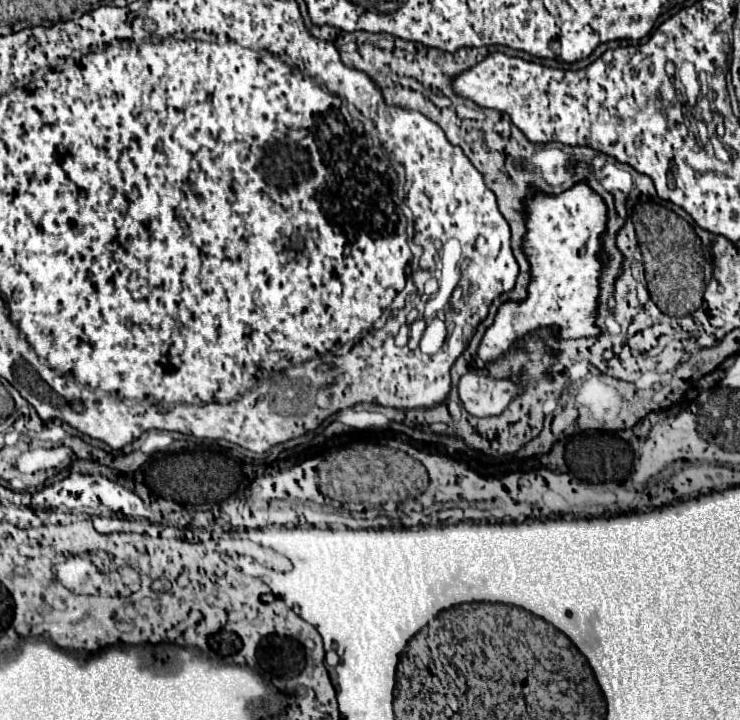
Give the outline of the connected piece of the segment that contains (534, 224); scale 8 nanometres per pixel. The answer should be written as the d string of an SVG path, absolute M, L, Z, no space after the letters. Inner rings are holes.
M578 183L572 189L560 193L560 195L544 195L536 193L532 199L528 199L528 233L524 237L524 251L530 261L531 280L528 285L528 295L524 303L504 303L498 311L492 327L486 331L478 355L484 361L494 361L502 353L506 353L514 339L524 337L526 333L538 329L538 327L560 327L562 339L578 339L581 337L594 337L600 335L600 329L595 324L597 318L598 297L598 273L602 269L602 263L598 261L598 253L602 249L602 233L606 229L606 207L604 201L586 185Z

